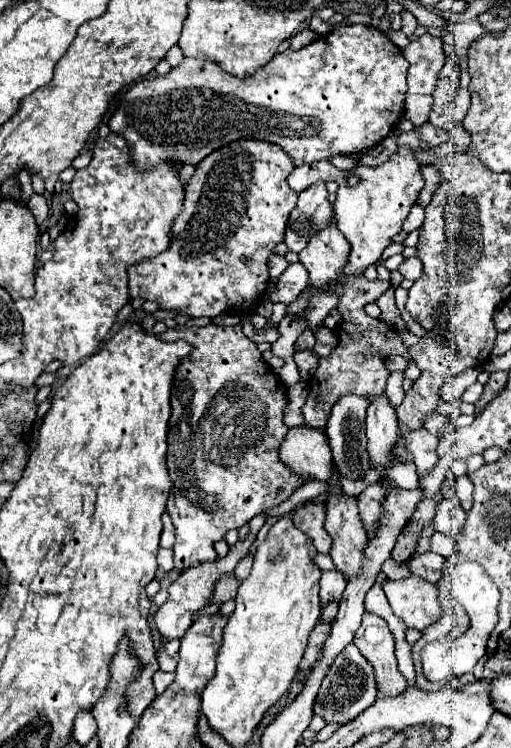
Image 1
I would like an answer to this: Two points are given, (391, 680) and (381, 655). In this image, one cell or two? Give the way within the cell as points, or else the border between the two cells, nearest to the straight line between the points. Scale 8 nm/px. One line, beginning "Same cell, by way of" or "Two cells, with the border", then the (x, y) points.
Same cell, by way of (387, 671)

